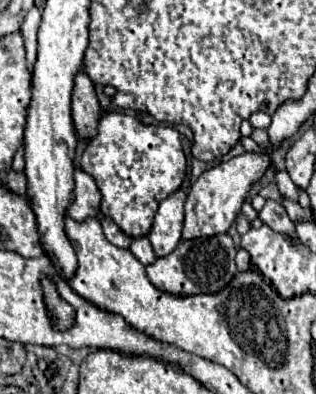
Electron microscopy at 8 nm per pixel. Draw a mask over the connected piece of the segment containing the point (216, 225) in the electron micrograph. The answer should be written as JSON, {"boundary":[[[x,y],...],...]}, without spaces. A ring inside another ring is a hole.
{"boundary":[[[267,150],[263,152],[245,152],[239,154],[227,162],[221,162],[213,166],[211,170],[203,172],[195,184],[191,186],[191,192],[185,202],[185,222],[183,222],[183,238],[203,238],[203,236],[215,236],[229,230],[233,220],[237,218],[243,200],[247,198],[251,186],[261,180],[265,170],[271,166],[271,154]]]}

